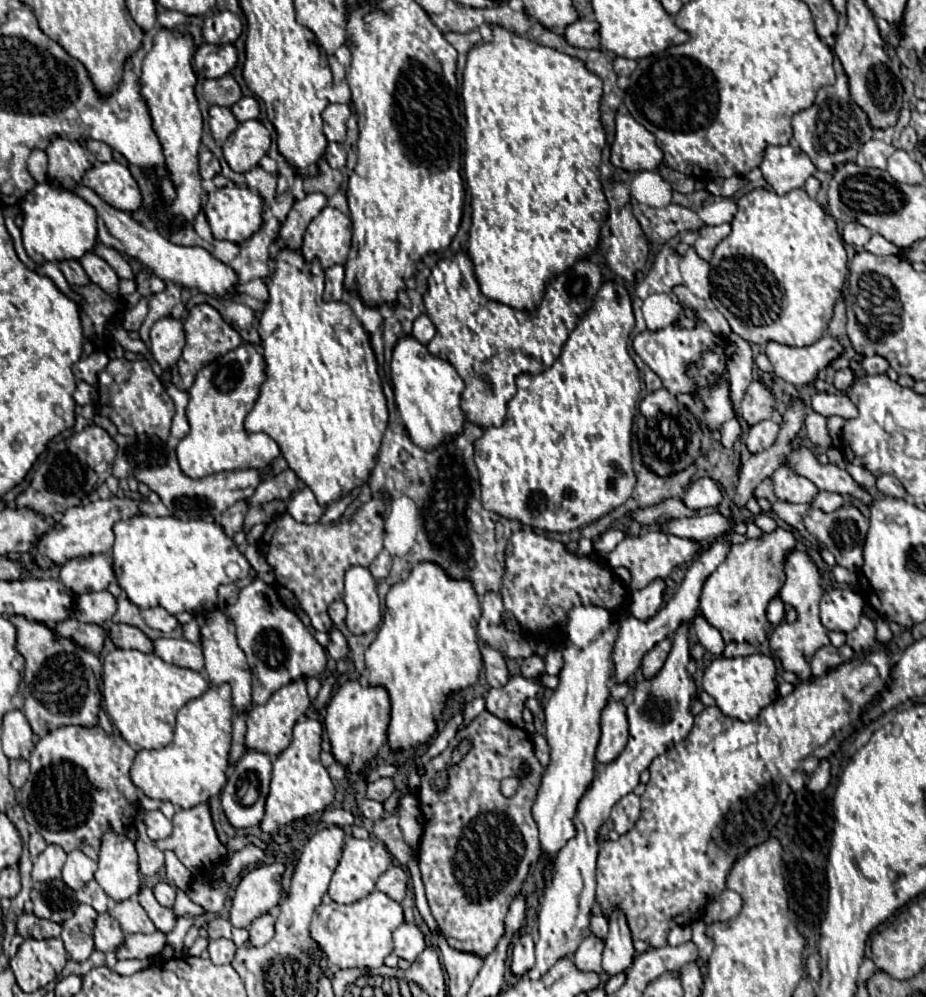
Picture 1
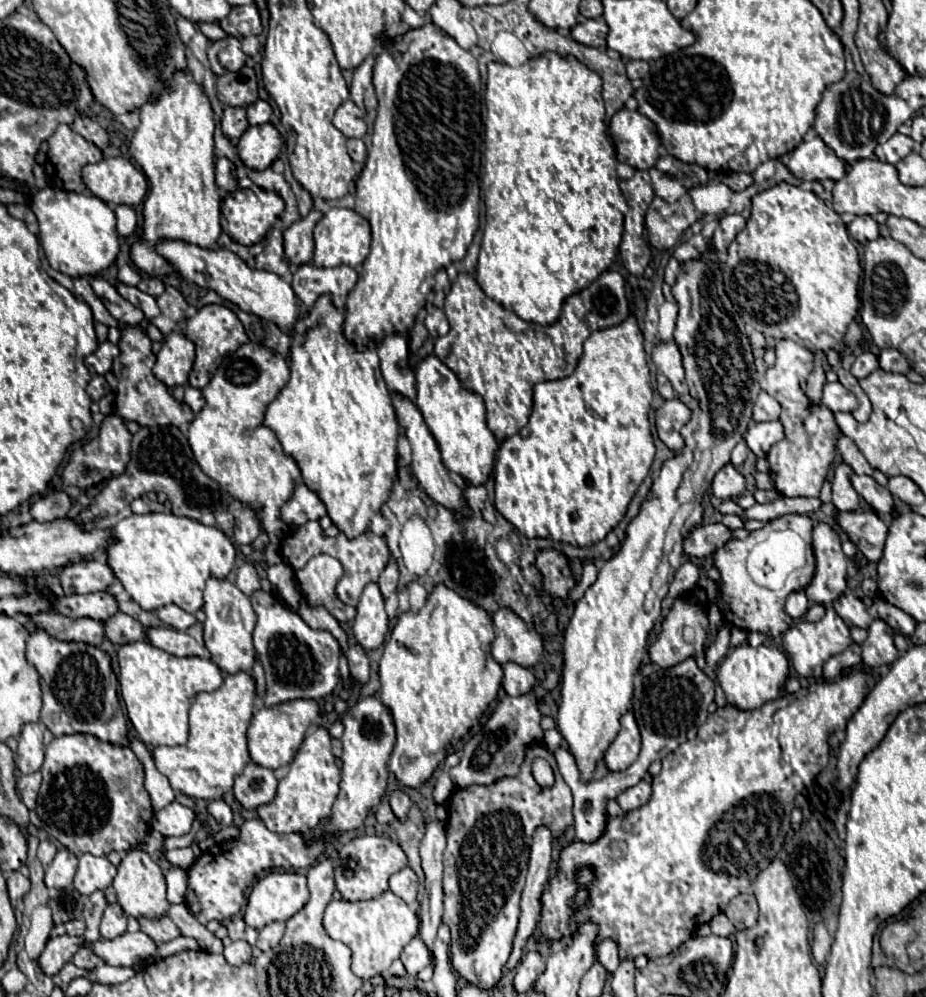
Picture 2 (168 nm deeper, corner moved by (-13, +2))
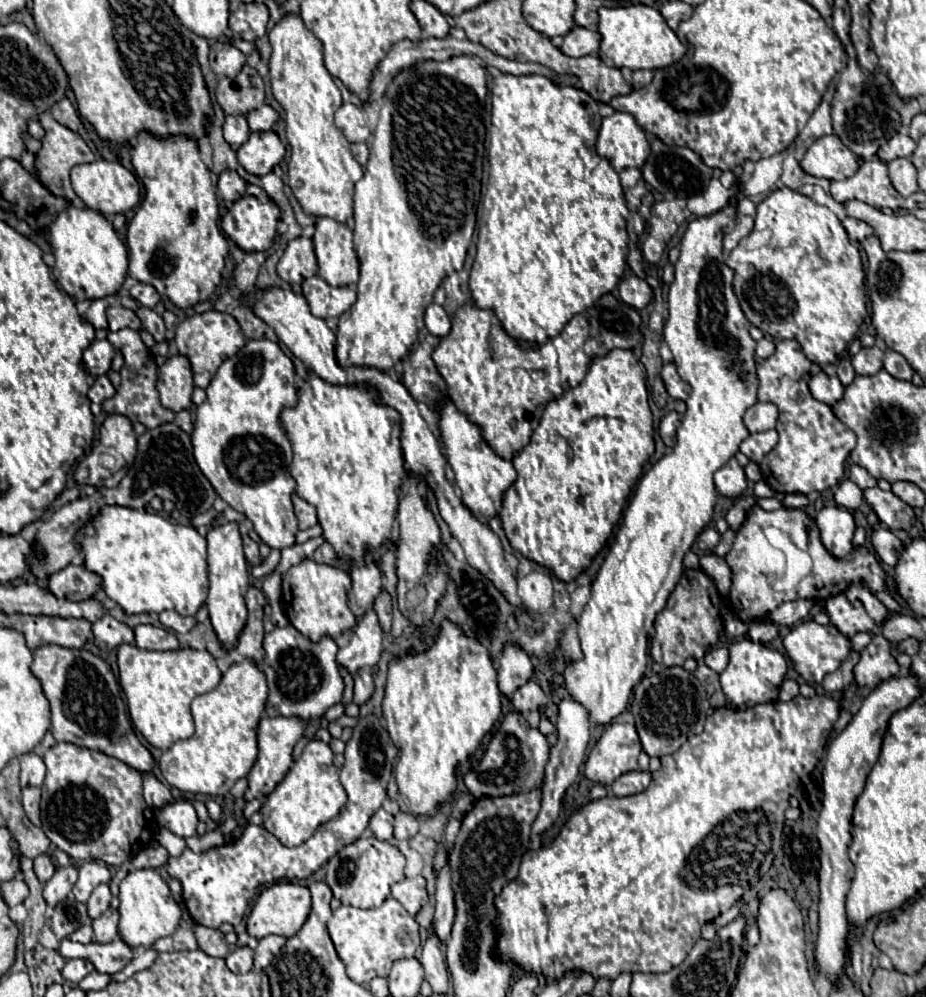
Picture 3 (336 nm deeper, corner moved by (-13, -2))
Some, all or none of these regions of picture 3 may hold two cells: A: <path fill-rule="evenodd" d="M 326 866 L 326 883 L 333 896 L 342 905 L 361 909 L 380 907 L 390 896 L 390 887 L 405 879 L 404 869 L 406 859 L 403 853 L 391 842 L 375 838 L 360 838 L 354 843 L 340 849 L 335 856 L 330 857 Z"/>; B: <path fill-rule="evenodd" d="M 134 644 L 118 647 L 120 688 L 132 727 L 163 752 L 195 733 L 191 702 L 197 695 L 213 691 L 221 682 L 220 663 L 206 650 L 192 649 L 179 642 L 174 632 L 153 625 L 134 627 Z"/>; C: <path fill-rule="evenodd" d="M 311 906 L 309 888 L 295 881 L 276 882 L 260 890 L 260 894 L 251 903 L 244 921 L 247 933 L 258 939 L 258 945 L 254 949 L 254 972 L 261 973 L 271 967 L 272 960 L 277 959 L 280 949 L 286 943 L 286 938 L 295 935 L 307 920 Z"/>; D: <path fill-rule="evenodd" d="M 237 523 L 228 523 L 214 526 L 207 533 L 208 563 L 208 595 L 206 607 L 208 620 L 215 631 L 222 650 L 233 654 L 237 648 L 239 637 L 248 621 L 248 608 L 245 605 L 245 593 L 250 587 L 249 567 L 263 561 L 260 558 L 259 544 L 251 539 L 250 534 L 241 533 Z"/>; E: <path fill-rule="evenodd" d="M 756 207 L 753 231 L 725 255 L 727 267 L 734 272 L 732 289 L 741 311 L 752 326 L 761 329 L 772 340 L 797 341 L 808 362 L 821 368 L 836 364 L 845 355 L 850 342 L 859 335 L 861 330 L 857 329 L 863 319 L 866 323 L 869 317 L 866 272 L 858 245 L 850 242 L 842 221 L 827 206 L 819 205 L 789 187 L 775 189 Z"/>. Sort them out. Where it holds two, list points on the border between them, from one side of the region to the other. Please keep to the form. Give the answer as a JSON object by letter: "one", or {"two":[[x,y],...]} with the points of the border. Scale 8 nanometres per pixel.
{"A":"one","B":{"two":[[134,644],[140,648],[153,650],[175,650],[184,646]]},"C":{"two":[[285,938],[280,934],[267,934],[258,939]]},"D":{"two":[[242,534],[243,553],[249,566]]},"E":"one"}

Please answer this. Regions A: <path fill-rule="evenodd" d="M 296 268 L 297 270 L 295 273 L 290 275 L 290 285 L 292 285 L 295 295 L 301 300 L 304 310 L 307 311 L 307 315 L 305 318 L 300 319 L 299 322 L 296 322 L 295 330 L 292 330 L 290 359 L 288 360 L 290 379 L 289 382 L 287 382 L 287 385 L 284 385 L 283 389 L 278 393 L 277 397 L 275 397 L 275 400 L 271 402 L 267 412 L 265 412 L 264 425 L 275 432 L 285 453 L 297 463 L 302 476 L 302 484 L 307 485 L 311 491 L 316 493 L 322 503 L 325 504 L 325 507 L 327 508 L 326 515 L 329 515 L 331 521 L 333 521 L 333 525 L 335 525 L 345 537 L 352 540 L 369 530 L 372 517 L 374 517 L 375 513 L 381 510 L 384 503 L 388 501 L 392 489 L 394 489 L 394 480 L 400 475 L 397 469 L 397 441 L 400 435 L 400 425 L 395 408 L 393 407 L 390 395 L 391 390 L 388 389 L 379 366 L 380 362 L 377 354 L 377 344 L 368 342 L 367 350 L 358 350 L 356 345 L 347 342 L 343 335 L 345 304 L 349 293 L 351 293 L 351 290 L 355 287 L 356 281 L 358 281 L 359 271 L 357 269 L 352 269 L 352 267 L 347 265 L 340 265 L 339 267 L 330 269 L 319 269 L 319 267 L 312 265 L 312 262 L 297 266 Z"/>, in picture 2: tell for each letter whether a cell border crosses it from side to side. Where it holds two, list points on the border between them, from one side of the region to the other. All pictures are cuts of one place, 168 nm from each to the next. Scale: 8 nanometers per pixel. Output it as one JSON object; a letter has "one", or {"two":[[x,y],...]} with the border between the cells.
{"A":{"two":[[307,311],[322,295],[326,294],[330,297],[332,304],[338,310],[344,312]]}}

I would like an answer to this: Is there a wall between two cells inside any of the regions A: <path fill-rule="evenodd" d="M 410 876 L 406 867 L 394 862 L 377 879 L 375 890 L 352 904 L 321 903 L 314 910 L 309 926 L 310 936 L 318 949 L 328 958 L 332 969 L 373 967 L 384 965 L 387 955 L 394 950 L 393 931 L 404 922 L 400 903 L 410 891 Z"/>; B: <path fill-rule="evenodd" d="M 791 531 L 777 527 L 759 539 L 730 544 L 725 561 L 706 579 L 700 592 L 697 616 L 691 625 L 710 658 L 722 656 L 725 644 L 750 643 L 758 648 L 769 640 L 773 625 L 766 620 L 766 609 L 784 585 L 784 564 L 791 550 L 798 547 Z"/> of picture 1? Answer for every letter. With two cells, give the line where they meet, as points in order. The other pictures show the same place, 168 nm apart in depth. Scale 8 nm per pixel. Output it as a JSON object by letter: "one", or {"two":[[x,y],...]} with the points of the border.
{"A":{"two":[[375,890],[380,890],[387,894],[399,904]]},"B":{"two":[[697,616],[700,615],[719,632],[724,644]]}}

